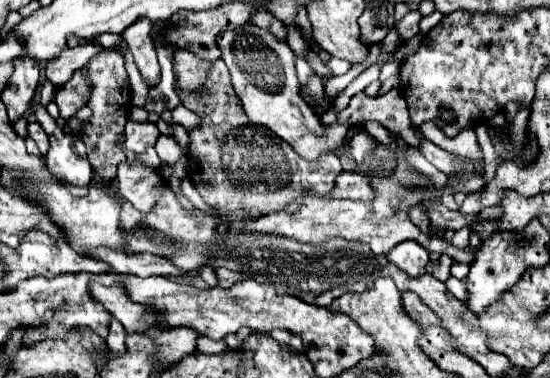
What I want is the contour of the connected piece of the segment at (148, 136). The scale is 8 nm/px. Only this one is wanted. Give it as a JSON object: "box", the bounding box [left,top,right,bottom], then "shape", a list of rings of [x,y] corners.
{"box":[125,121,161,153],"shape":[[[127,121],[125,127],[125,149],[141,153],[147,147],[153,147],[161,131],[151,121]]]}

